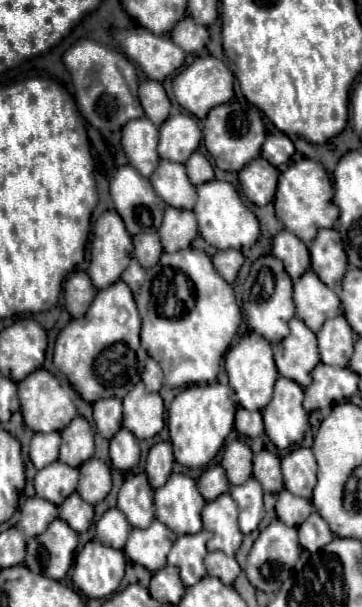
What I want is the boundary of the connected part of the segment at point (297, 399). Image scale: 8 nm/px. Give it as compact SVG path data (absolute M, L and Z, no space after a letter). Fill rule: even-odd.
M280 376L274 386L274 398L262 412L264 426L270 442L276 444L276 448L286 450L298 442L302 442L304 432L308 428L308 412L302 408L304 390Z

